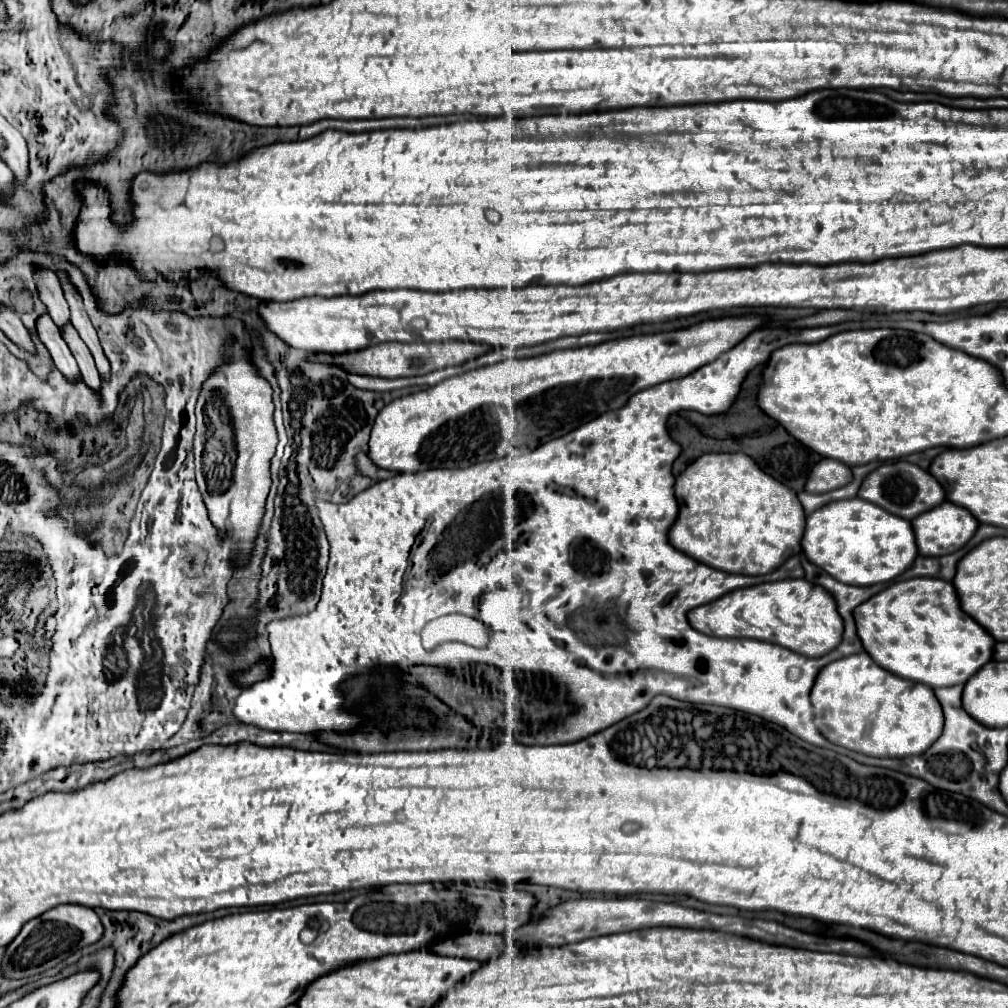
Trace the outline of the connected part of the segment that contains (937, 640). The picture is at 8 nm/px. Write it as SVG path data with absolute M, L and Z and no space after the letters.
M935 577L895 581L855 609L857 635L883 669L933 689L967 683L993 659L995 639L957 603L953 583Z

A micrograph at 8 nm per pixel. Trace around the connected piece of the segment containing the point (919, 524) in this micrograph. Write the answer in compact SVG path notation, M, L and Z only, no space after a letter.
M945 501L911 521L921 555L941 557L961 549L979 529L979 521L955 503Z

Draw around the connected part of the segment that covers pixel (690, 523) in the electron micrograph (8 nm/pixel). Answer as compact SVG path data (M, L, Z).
M709 453L699 457L677 477L675 497L679 503L679 517L669 531L669 541L675 549L705 565L727 573L767 575L801 553L805 511L795 491L763 473L745 453Z

